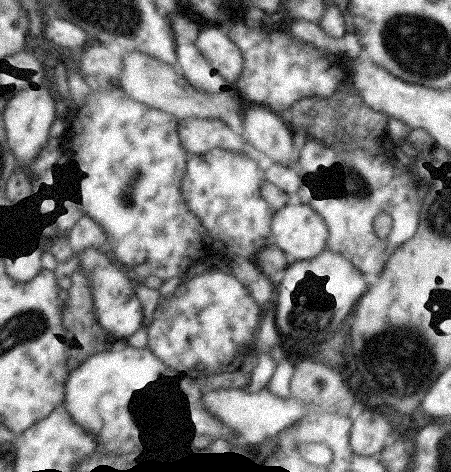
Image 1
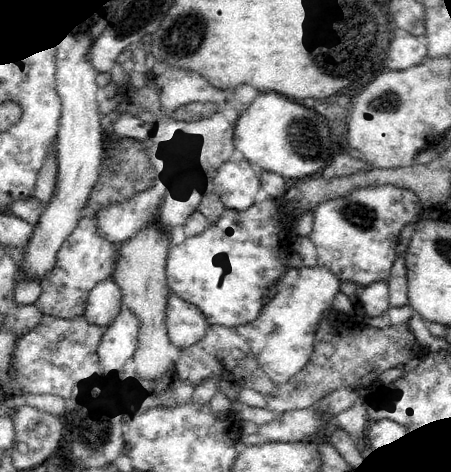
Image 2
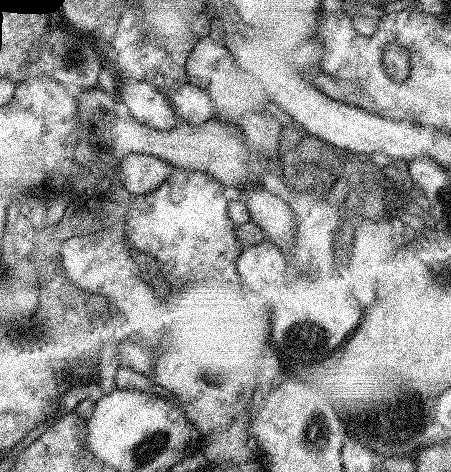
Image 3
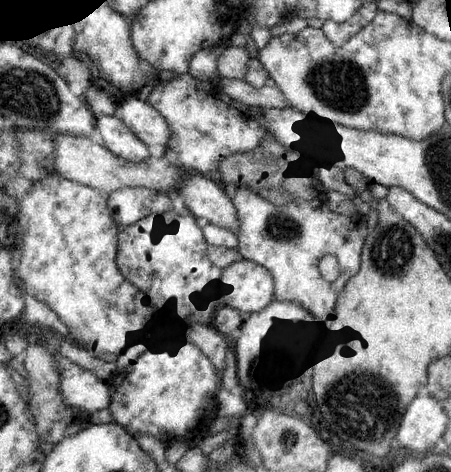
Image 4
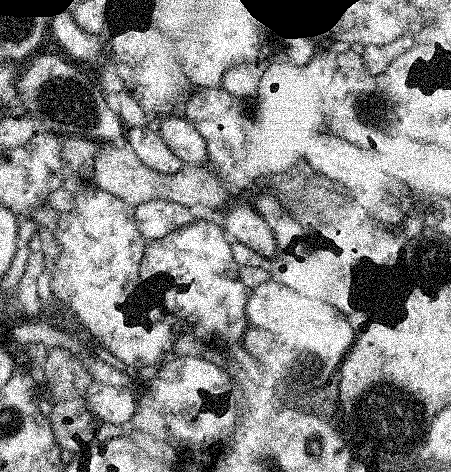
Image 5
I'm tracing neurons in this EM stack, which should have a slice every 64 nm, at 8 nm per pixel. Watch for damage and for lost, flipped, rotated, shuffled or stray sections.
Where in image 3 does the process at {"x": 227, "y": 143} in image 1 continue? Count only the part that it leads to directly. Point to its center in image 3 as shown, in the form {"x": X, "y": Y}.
{"x": 140, "y": 174}

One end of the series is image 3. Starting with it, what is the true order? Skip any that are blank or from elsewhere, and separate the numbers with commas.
3, 2, 5, 4, 1

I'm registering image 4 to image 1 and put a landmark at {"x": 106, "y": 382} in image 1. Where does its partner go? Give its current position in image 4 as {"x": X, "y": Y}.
{"x": 75, "y": 463}

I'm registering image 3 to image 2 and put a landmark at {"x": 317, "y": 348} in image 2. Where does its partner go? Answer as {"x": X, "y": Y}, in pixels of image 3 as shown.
{"x": 81, "y": 293}

